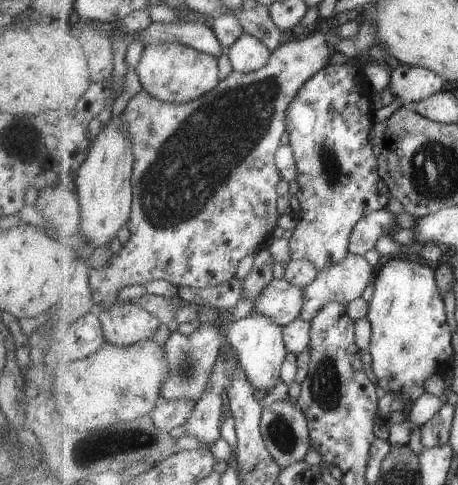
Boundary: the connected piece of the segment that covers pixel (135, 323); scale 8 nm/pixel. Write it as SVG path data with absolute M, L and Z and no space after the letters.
M117 302L100 316L110 344L131 347L157 334L162 320L133 302Z

